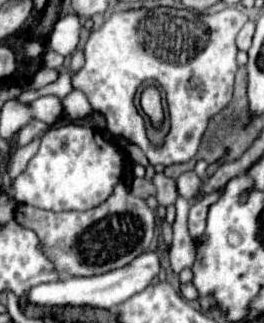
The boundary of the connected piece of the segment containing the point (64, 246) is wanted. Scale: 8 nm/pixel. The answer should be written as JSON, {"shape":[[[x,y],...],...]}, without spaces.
{"shape":[[[124,184],[114,188],[114,194],[94,210],[86,212],[50,212],[34,206],[16,206],[16,220],[30,226],[58,272],[70,276],[94,276],[126,266],[138,254],[150,248],[154,236],[154,212],[142,198],[128,192]]]}

